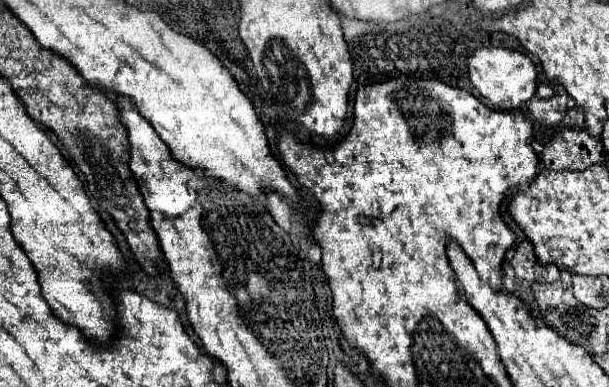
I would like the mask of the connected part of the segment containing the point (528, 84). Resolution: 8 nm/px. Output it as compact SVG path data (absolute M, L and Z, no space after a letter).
M484 47L478 49L468 59L468 77L472 85L480 91L500 111L516 111L536 97L538 89L538 69L526 53L504 49L504 47Z

